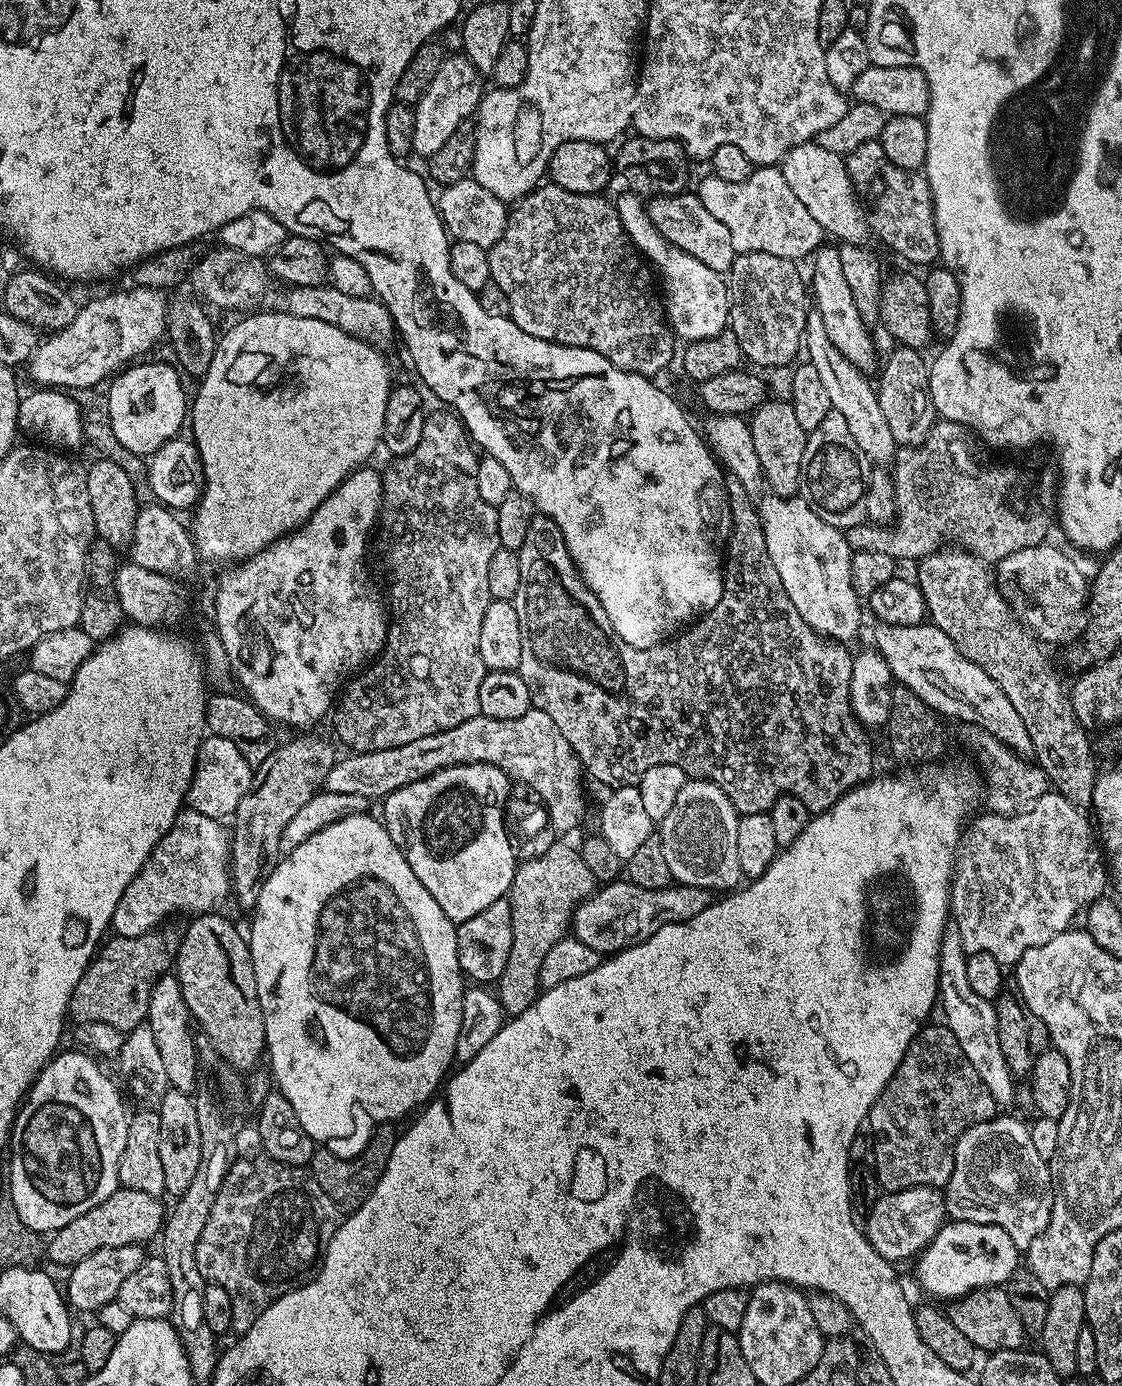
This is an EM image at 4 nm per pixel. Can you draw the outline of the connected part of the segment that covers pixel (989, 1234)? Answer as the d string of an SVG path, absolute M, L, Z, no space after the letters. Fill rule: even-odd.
M961 1220L945 1223L939 1234L919 1253L915 1264L916 1276L930 1295L956 1302L977 1290L1006 1285L1016 1268L1021 1267L1022 1252L1014 1246L1010 1234L1006 1234L1002 1226Z

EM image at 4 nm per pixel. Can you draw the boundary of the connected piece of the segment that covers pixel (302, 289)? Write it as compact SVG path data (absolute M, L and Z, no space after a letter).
M330 282L314 286L292 286L287 289L288 296L274 304L275 311L285 312L298 318L314 318L318 322L326 322L354 338L364 340L381 350L387 349L387 344L397 339L396 324L392 321L390 310L382 301L363 296L350 298L350 294L342 294Z

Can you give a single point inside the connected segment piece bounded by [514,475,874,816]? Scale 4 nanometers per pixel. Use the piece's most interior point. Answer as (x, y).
(752, 698)

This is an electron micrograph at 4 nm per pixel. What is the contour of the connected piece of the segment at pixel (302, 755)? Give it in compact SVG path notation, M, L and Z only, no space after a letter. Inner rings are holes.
M308 734L297 735L300 736L297 740L288 740L285 744L283 741L273 750L270 758L266 758L266 762L254 769L252 789L246 794L246 798L242 798L242 802L238 802L234 817L236 825L231 825L230 828L230 888L234 893L234 900L236 896L237 902L248 910L255 909L264 880L278 863L282 852L280 839L282 830L286 830L286 822L290 822L290 818L294 818L294 814L298 814L298 810L302 810L302 806L306 806L306 802L310 802L310 798L316 795L326 774L330 774L338 759L337 745L331 739L328 741L320 736L304 735Z

